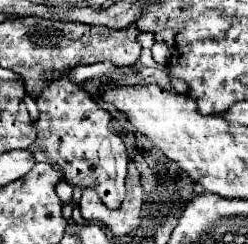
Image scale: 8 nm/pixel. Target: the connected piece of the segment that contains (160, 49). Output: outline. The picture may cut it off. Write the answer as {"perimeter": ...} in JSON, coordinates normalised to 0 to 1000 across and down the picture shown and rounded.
{"perimeter":[[[621,176],[613,193],[613,225],[621,242],[645,258],[645,266],[677,266],[677,242],[685,242],[685,209],[677,209],[677,184],[669,176]]]}

